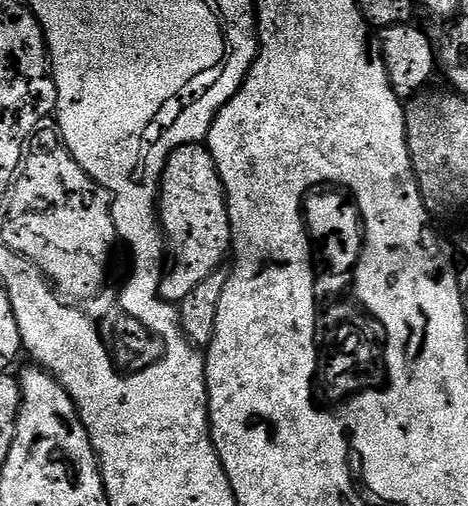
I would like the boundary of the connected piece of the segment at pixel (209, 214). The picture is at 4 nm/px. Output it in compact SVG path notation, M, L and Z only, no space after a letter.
M194 144L192 146L180 146L171 152L171 156L167 160L164 172L161 173L161 184L159 187L159 221L161 223L161 233L165 236L165 245L167 247L168 257L171 259L166 261L163 266L163 273L161 275L161 297L166 302L179 304L187 296L191 296L191 292L195 292L195 288L199 288L199 284L203 284L203 280L207 280L207 276L211 276L211 272L222 269L221 262L230 257L231 247L233 245L233 237L231 236L231 224L229 223L229 209L225 203L225 185L221 183L221 177L217 171L215 160L211 156L208 145Z

